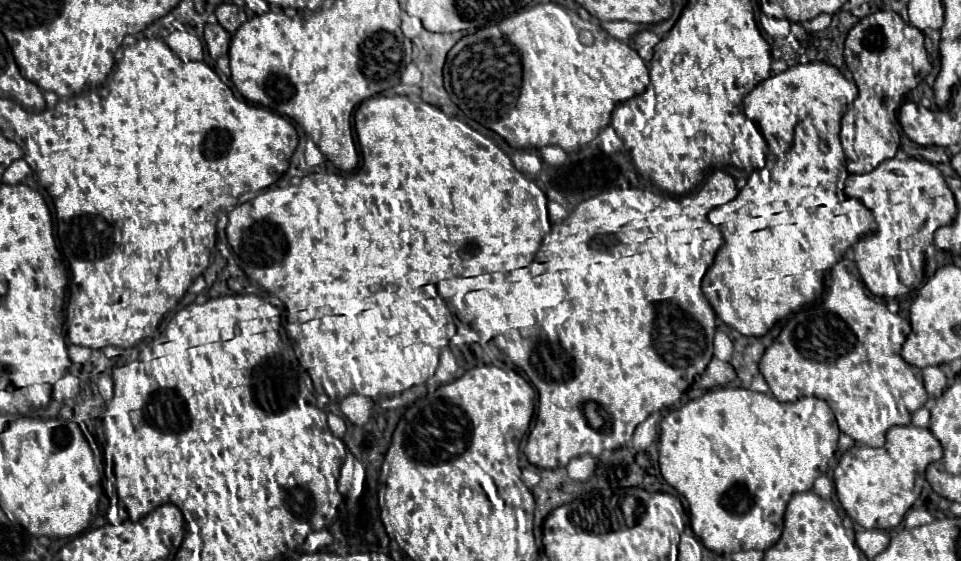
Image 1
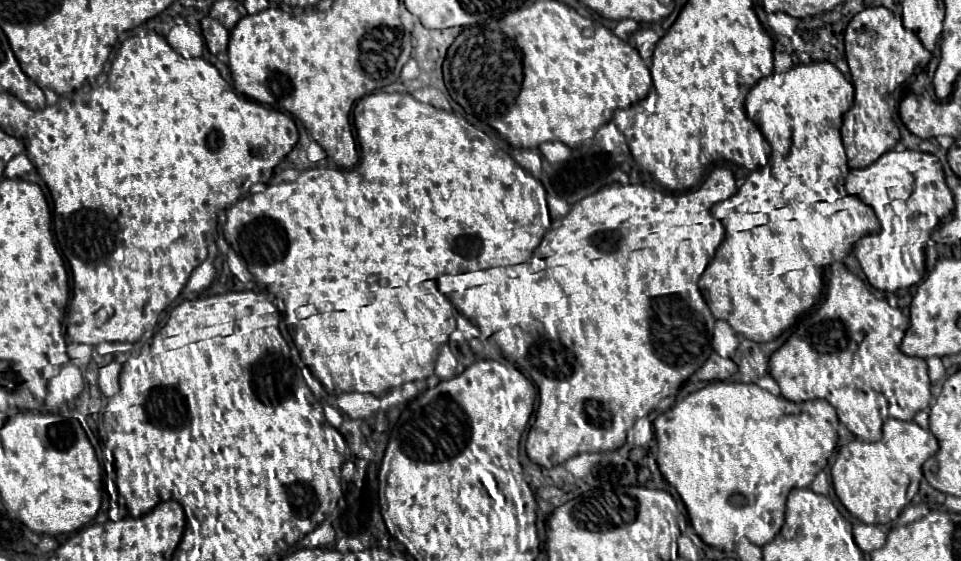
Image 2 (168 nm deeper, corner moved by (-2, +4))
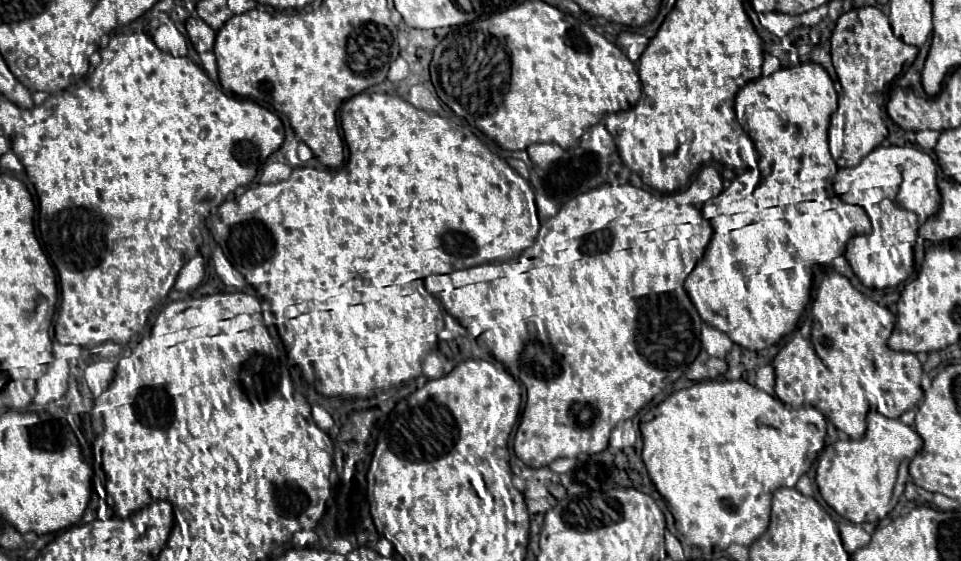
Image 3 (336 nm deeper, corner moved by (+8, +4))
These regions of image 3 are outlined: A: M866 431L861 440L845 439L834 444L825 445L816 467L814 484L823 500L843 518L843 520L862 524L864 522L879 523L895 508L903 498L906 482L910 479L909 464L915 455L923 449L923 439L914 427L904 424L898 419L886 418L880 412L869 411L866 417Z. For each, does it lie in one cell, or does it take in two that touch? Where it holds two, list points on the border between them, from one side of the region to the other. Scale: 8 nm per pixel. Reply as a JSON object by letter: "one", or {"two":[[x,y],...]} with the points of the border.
{"A":"one"}

